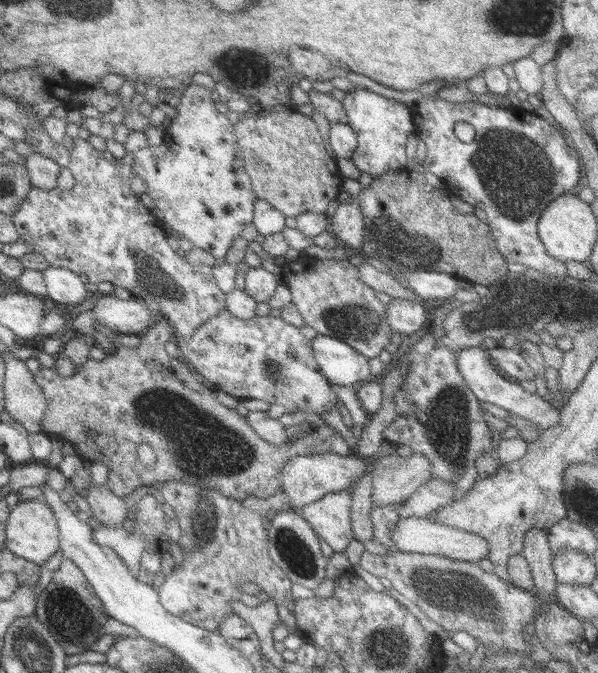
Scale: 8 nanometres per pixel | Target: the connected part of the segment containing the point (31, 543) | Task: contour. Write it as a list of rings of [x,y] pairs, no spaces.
[[[42,498],[20,501],[10,508],[6,521],[5,548],[23,560],[43,566],[59,549],[59,528],[55,514]]]

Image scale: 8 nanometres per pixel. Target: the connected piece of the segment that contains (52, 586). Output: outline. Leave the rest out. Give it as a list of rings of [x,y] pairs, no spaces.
[[[63,559],[58,570],[54,571],[50,584],[39,594],[35,617],[50,630],[50,634],[69,656],[84,654],[102,636],[102,627],[109,618],[102,612],[103,607],[84,574],[70,560]]]

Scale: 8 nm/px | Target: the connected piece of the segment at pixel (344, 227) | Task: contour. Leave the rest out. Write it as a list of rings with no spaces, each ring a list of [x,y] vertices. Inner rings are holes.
[[[353,200],[348,204],[340,204],[336,213],[329,219],[328,230],[339,244],[355,248],[358,251],[365,239],[364,218],[360,206]]]

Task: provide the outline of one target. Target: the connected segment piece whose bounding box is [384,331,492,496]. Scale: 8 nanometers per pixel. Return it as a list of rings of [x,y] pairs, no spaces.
[[[432,331],[421,339],[414,338],[403,356],[408,368],[395,390],[395,417],[384,438],[423,454],[430,463],[431,478],[455,484],[456,496],[462,496],[481,478],[476,459],[481,454],[492,453],[492,433],[484,421],[480,401],[456,368],[457,351],[445,347]]]

